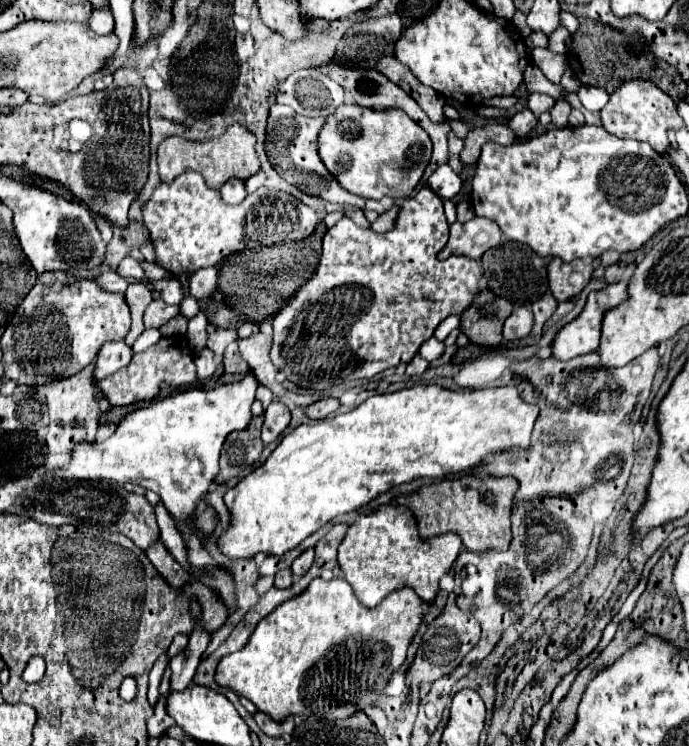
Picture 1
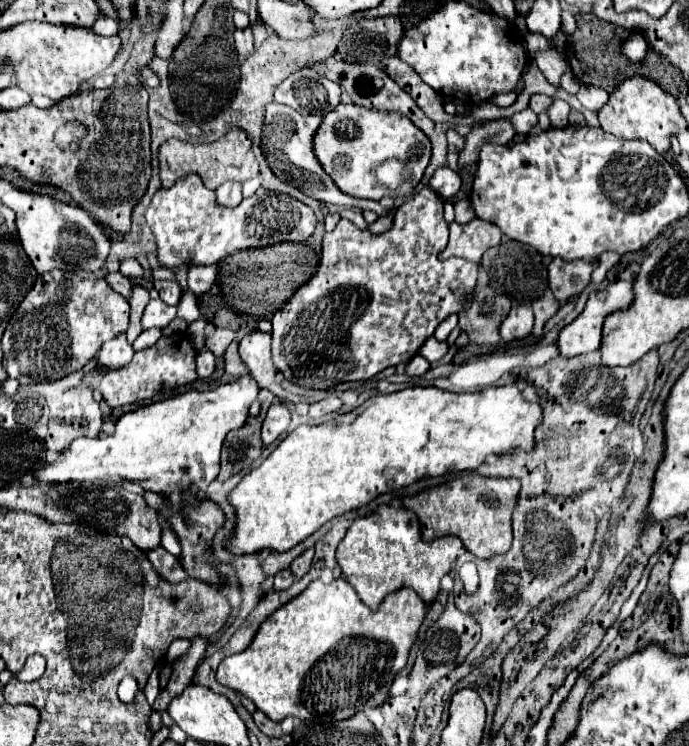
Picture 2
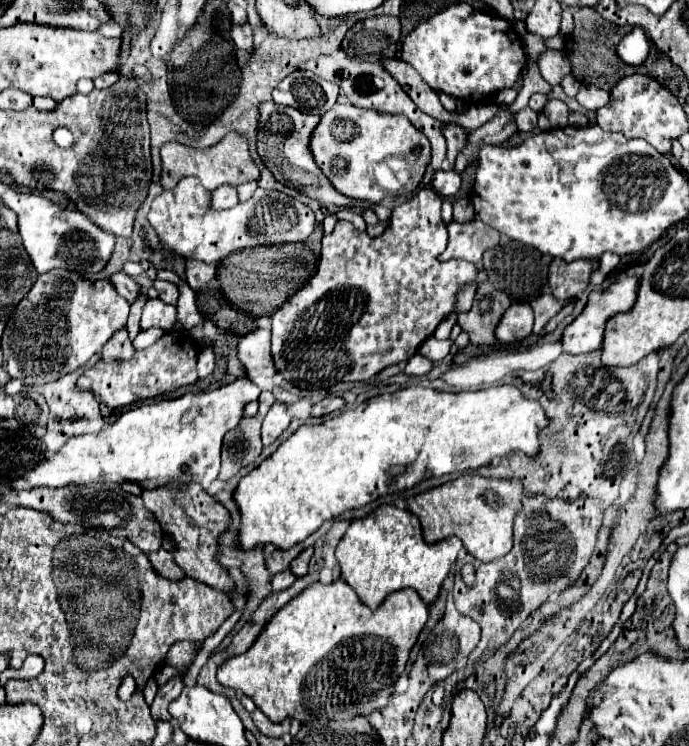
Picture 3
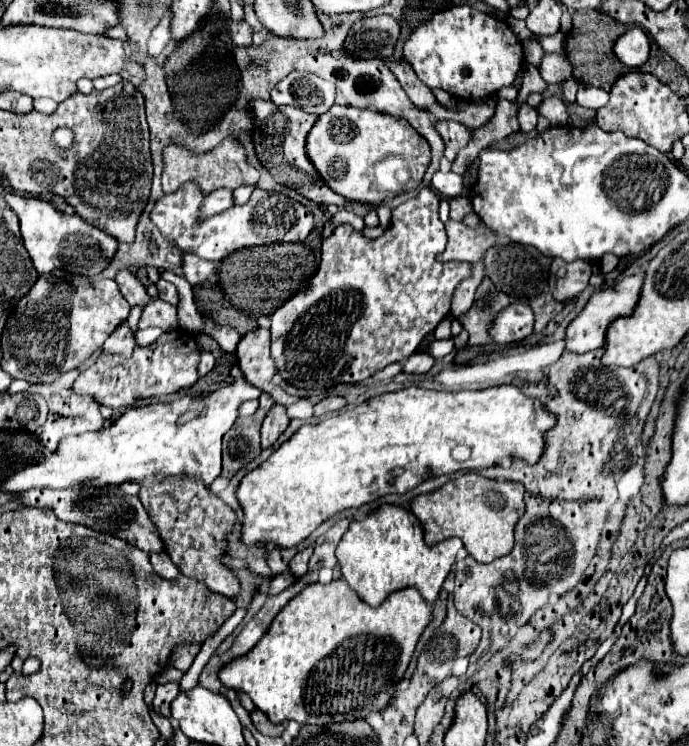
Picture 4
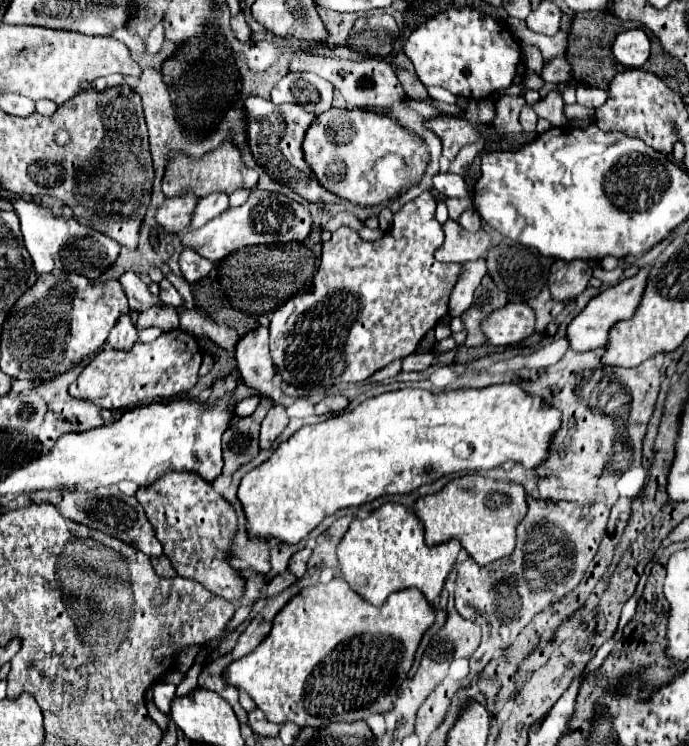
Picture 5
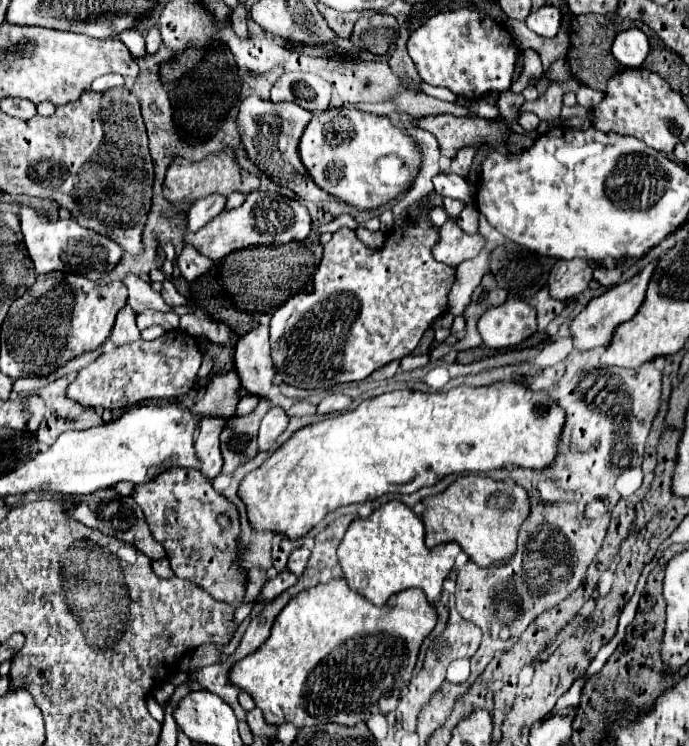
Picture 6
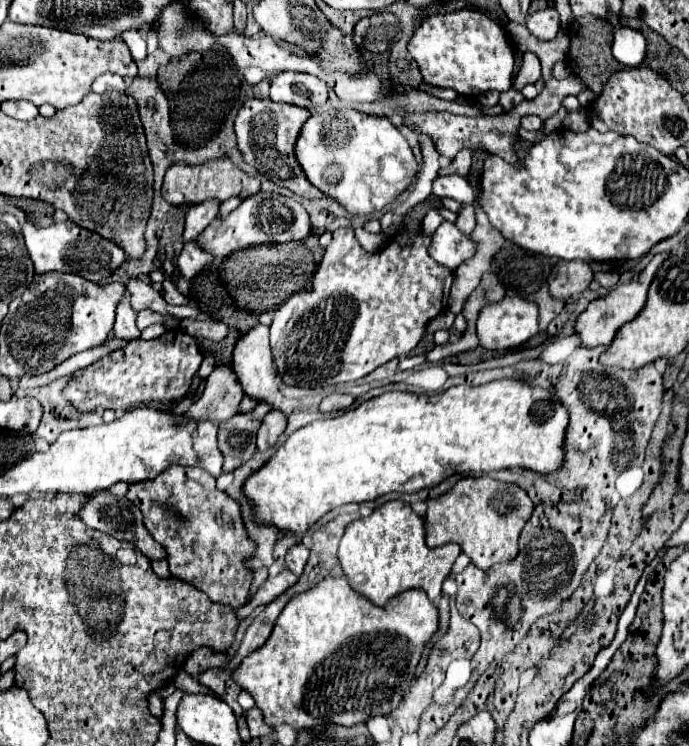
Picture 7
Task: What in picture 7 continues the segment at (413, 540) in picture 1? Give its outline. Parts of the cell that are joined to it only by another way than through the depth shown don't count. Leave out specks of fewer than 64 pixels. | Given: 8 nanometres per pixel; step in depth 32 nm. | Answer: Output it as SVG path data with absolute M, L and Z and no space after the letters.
M400 500L386 502L368 518L348 524L338 548L338 560L350 586L376 606L384 606L396 594L412 588L424 590L436 604L442 592L442 582L450 574L458 554L458 544L428 548L424 540L424 518L418 516L410 504Z

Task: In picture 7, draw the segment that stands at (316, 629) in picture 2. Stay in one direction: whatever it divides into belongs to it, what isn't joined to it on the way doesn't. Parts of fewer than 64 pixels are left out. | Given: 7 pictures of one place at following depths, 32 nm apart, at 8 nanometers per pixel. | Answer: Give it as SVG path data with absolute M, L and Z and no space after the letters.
M328 576L310 592L302 592L286 604L266 644L246 656L234 670L234 682L252 694L270 728L282 724L294 730L320 724L354 726L358 722L368 722L372 716L388 716L398 708L416 678L422 650L436 630L438 610L422 590L406 590L388 600L384 608L378 608L368 598L354 592L346 578Z

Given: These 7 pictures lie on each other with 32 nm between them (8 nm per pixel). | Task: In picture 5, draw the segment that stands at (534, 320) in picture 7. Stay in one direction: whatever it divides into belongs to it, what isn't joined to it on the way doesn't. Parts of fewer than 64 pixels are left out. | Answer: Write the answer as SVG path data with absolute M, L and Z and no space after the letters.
M508 302L482 320L482 332L492 346L510 346L534 332L534 310L524 302Z

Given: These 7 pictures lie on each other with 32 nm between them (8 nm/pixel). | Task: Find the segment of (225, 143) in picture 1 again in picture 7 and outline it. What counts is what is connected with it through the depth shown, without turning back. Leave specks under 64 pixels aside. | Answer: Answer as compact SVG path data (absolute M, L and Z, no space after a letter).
M228 158L210 160L210 162L202 164L202 166L188 166L188 164L176 162L166 172L164 186L162 186L162 196L172 206L194 206L194 204L200 204L200 202L210 200L210 198L216 198L220 202L224 202L224 200L228 200L232 196L250 198L250 196L254 196L258 192L260 192L260 182L256 178L250 178L246 172L238 170Z

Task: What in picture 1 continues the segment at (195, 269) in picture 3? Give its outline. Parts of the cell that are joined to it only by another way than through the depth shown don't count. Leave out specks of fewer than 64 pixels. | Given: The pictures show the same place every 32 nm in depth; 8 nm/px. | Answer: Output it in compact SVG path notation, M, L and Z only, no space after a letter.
M198 268L188 276L188 292L196 300L208 298L212 294L212 290L216 288L216 280L218 280L216 268Z

